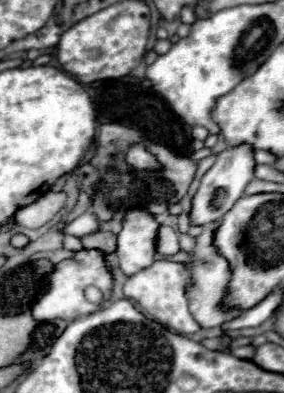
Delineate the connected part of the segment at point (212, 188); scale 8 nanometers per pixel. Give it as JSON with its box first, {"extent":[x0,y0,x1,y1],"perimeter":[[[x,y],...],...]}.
{"extent":[192,143,254,225],"perimeter":[[[242,143],[238,147],[226,147],[216,155],[214,165],[206,171],[202,177],[202,183],[192,199],[192,219],[196,225],[206,225],[210,221],[222,219],[226,211],[232,209],[232,205],[242,197],[246,185],[254,179],[254,149],[248,143]]]}

